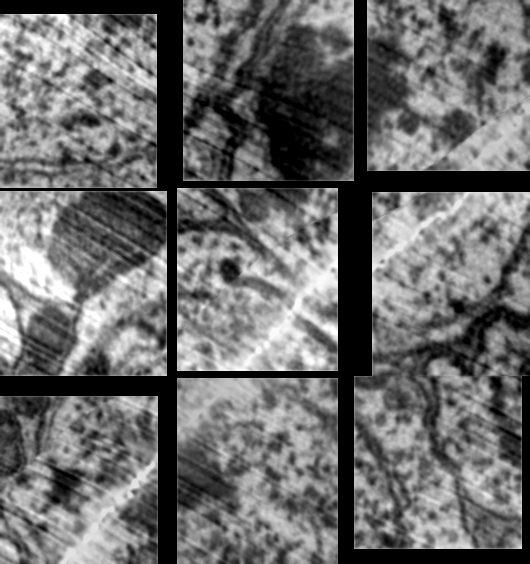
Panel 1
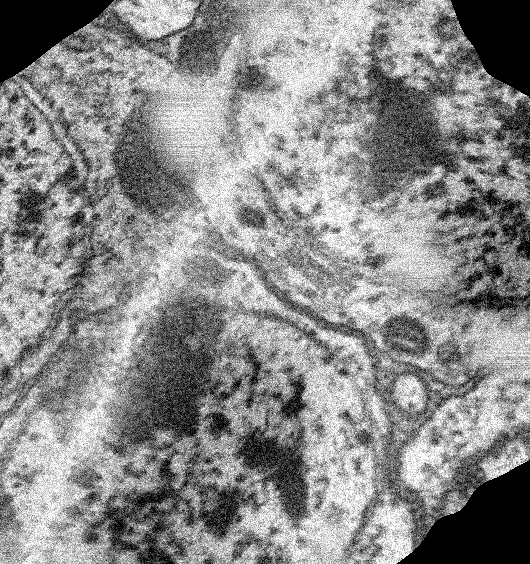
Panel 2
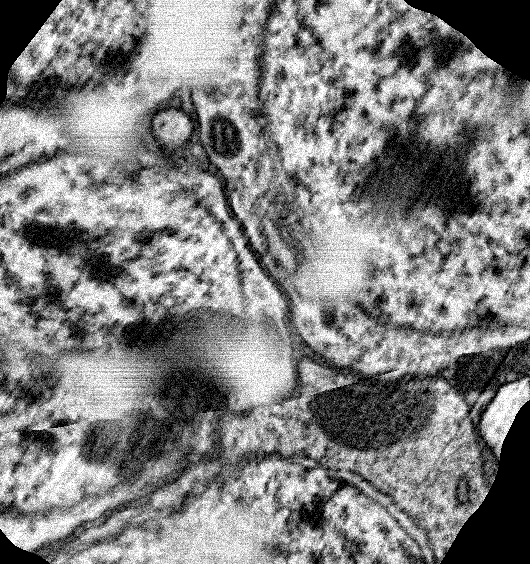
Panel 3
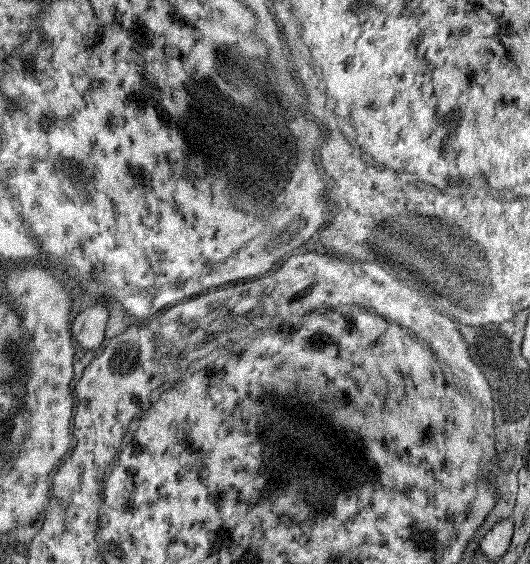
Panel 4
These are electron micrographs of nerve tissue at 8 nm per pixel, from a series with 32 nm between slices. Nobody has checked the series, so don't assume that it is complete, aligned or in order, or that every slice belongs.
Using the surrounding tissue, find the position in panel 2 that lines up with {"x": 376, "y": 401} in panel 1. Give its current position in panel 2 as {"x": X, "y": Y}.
{"x": 444, "y": 334}

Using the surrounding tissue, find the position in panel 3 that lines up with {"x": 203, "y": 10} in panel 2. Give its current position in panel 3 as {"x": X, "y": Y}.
{"x": 520, "y": 373}

